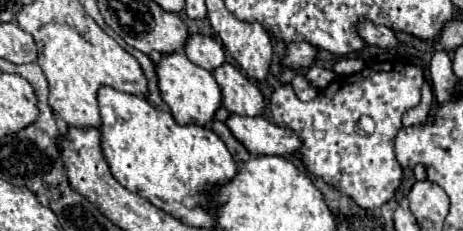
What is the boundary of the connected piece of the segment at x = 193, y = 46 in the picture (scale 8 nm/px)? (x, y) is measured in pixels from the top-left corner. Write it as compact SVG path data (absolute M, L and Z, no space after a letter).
M200 34L188 38L184 52L196 66L200 66L208 72L214 72L218 66L222 66L226 62L224 48L214 38L200 36Z

